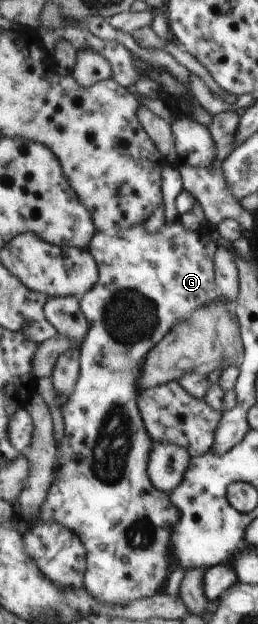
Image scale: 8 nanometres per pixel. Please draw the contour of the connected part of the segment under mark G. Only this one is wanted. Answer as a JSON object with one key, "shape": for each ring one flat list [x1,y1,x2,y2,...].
{"shape":[[174,221,167,224,157,231,150,233,143,224,142,226,134,226,127,230,121,230,114,237,107,233,97,232,96,237,91,241,88,249,92,255,97,258,99,265,99,280,95,287,88,293,85,293,81,300,81,308,90,324,87,336,81,345,81,368,80,375,75,387,75,392,70,396,67,404,63,407,62,417,64,423,64,435,58,443,58,468,55,474,55,480,47,495,47,501,41,505,39,509,38,524,60,524,71,529,83,541,87,549,87,575,85,588,89,594,102,604,110,604,112,606,127,606,136,600,146,600,154,596,158,596,162,591,162,587,167,585,168,570,174,569,172,560,172,537,175,527,179,524,181,509,173,504,173,499,169,493,159,490,149,476,149,462,151,461,151,453,153,452,154,439,147,430,147,425,143,420,141,409,139,408,139,400,143,395,143,391,139,386,139,382,143,377,142,369,144,361,155,348,175,327,175,325,188,316,192,312,201,308,203,305,209,304,214,300,222,297,219,285,216,281,215,253,219,251,219,246,215,239,211,236,211,229,202,227,195,231,186,231,182,227,182,223]]}

